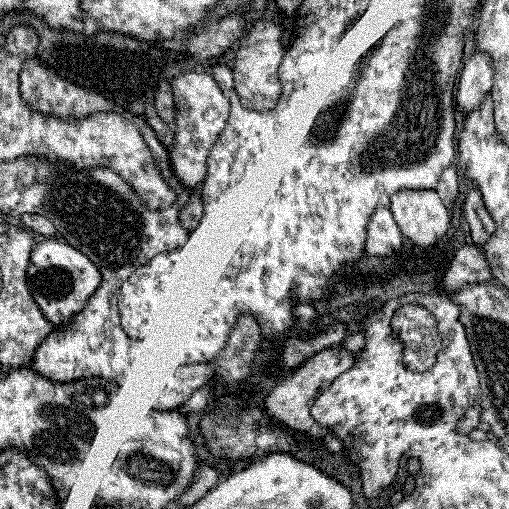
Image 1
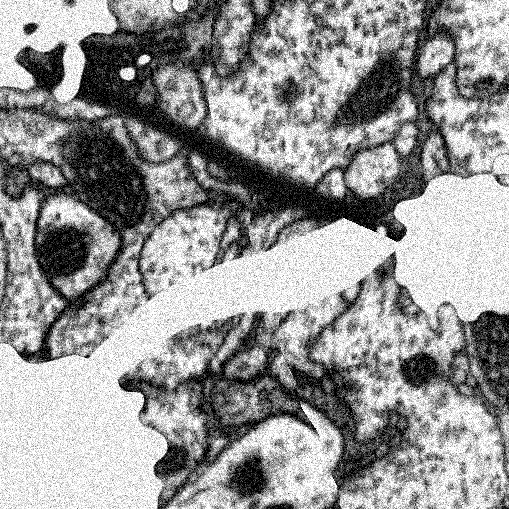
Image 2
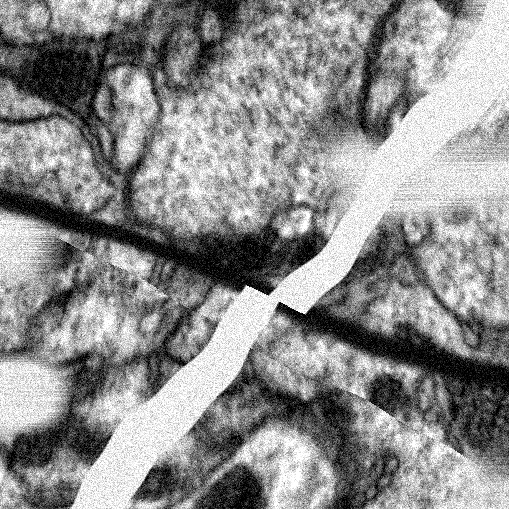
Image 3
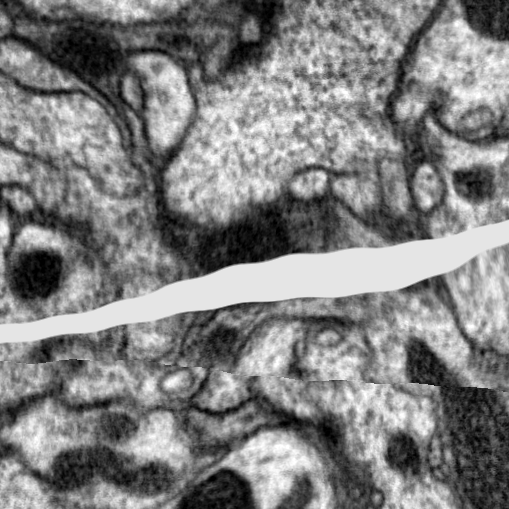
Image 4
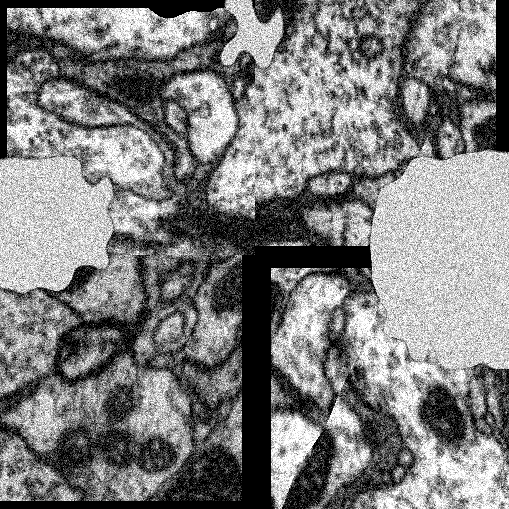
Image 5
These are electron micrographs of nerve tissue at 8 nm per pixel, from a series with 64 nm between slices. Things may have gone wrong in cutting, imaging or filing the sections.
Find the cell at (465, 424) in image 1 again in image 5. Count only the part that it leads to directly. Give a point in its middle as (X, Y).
(478, 394)

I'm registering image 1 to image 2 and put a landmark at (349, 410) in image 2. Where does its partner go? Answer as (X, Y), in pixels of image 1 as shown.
(358, 462)

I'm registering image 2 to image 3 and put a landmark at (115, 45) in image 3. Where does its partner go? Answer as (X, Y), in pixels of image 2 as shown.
(160, 43)

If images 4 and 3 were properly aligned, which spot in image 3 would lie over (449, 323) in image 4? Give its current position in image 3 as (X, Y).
(429, 297)

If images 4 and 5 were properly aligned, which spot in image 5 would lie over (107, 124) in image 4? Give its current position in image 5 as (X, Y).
(152, 148)

